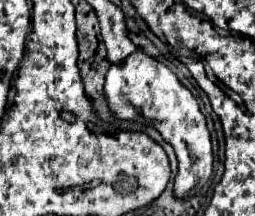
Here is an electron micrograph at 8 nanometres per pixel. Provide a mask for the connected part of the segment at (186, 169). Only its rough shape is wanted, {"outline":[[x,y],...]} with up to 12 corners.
{"outline":[[141,50],[109,68],[119,118],[137,108],[173,146],[173,196],[211,178],[213,152],[195,96]]}

